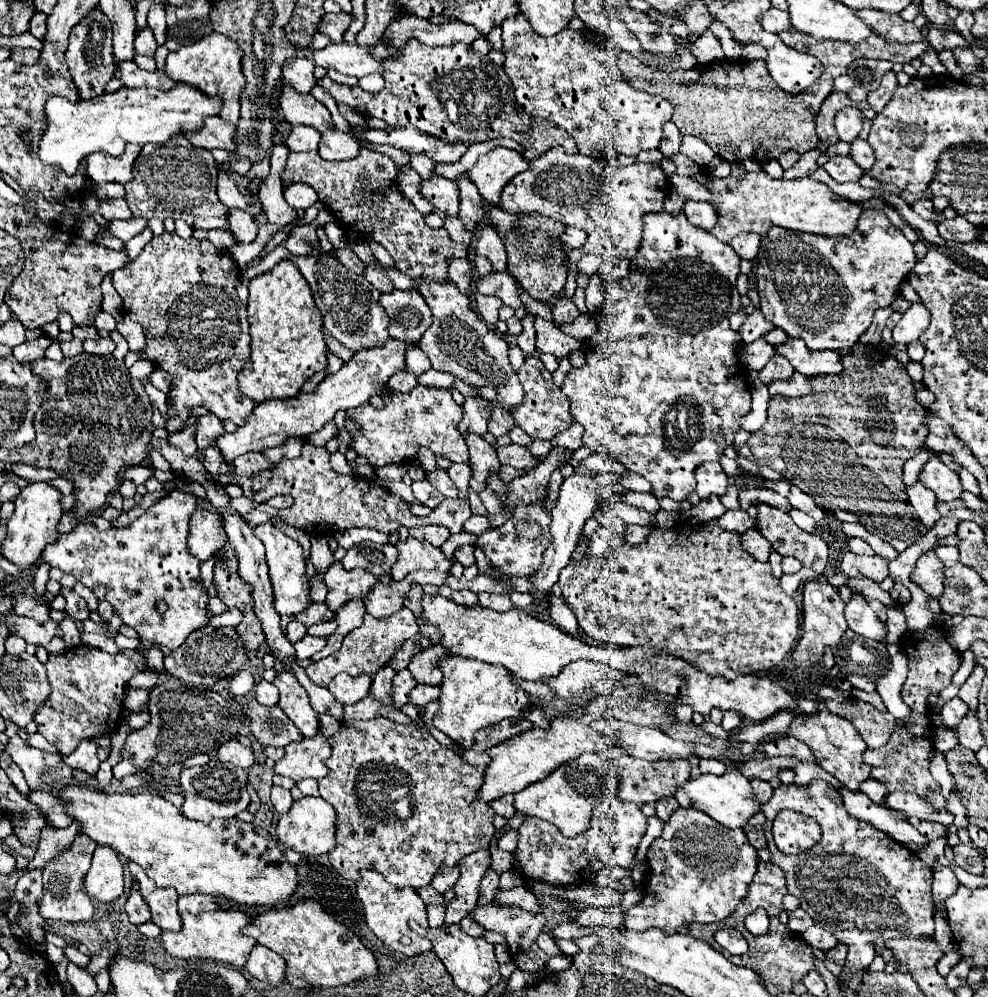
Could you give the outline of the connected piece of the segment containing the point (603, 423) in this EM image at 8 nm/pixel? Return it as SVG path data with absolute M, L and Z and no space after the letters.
M650 213L644 219L644 229L642 229L642 241L638 245L636 257L630 263L630 273L624 279L612 281L606 291L604 291L604 305L598 311L598 333L588 339L592 351L584 351L586 355L586 365L580 369L570 369L562 391L570 399L572 407L572 417L574 421L582 423L584 435L582 435L582 445L590 447L594 453L608 453L616 461L620 461L628 471L634 471L648 479L654 489L654 497L670 497L674 501L684 501L688 493L696 489L696 479L694 471L704 463L704 461L718 461L728 445L732 445L734 433L740 429L738 423L740 419L750 411L750 385L746 383L748 371L742 369L742 363L736 357L736 347L740 347L742 339L736 331L730 329L728 319L738 313L740 309L740 293L736 289L736 277L740 273L740 261L734 257L734 251L730 245L718 241L714 235L708 231L702 231L694 225L688 223L688 219L680 213L678 217L672 217L670 213Z

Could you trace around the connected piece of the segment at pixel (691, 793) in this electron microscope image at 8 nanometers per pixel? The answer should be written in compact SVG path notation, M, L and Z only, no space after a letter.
M728 769L724 775L710 775L708 773L708 775L698 775L694 779L688 779L682 787L676 789L674 797L680 803L680 807L686 807L686 809L694 807L730 829L744 827L748 823L748 819L756 811L760 811L760 803L752 795L750 781L744 779L744 775L736 769Z

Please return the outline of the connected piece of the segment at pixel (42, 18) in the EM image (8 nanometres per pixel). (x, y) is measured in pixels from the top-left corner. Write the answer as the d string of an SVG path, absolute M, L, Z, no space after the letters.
M34 13L34 17L32 17L32 21L30 21L30 33L36 37L36 39L40 39L40 41L44 41L44 35L46 35L46 15L44 13Z

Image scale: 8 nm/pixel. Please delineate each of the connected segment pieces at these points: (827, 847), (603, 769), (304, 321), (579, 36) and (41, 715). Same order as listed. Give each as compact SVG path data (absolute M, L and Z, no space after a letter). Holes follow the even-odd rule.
M814 779L806 787L780 785L772 799L762 805L762 811L766 815L764 833L770 849L770 863L784 871L788 893L800 899L802 909L816 925L830 931L848 947L848 973L864 971L874 961L876 939L934 937L932 867L886 833L848 815L842 795L830 783ZM790 807L812 817L822 829L822 839L798 855L780 853L772 839L774 817Z
M584 753L578 759L560 765L548 777L540 779L540 781L528 785L526 789L522 789L520 793L516 793L514 807L516 807L516 811L520 811L524 815L534 815L534 817L550 821L552 825L556 825L556 829L564 837L574 837L574 835L580 835L582 831L586 831L590 817L592 817L592 809L598 803L602 803L606 799L606 795L610 795L610 793L614 795L614 791L618 791L618 781L610 773L608 761L600 759L596 753Z
M280 261L272 271L250 281L248 323L252 355L238 373L240 391L256 403L286 399L300 393L302 385L316 371L326 369L326 343L322 339L322 313L318 311L306 279L290 261Z
M522 15L504 19L502 23L502 53L506 55L504 71L514 85L516 103L522 111L534 117L564 127L576 139L578 151L588 157L606 159L608 155L638 155L640 151L658 149L662 139L662 123L670 121L672 105L660 95L636 91L618 69L618 49L614 43L596 37L588 29L562 29L554 37L534 35L534 29Z
M80 645L80 647L68 649L68 653L64 653L64 655L58 655L58 657L52 655L46 663L46 671L48 671L52 695L46 701L46 705L42 705L40 711L34 715L34 721L38 723L38 733L42 733L52 745L56 745L56 749L62 755L70 755L82 739L110 735L112 731L118 729L118 723L122 719L122 701L126 695L126 683L130 681L130 677L134 673L146 671L146 667L144 667L144 657L142 657L140 649L138 651L122 651L120 655L110 655L100 649Z

